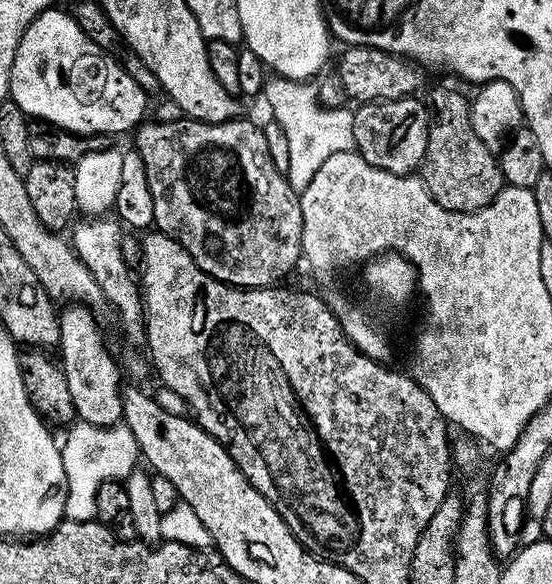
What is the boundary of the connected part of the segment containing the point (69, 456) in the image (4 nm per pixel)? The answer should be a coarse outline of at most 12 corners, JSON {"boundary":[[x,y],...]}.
{"boundary":[[77,421],[61,458],[65,517],[94,520],[99,484],[129,477],[140,449],[123,423]]}

